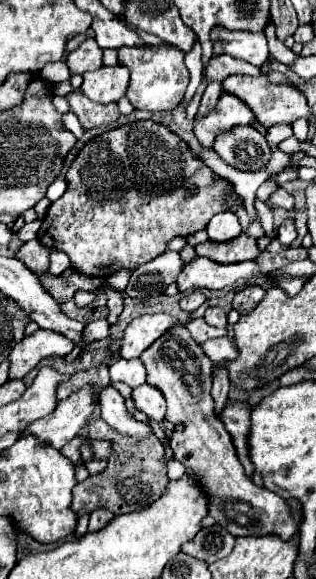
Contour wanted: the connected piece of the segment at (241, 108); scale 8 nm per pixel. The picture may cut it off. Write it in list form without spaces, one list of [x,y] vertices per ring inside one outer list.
[[[223,93],[215,111],[193,125],[193,133],[205,149],[211,149],[219,133],[239,125],[253,125],[253,121],[253,111],[241,99],[235,99],[235,95],[231,93]]]

